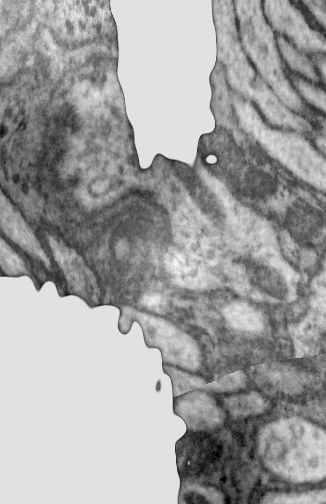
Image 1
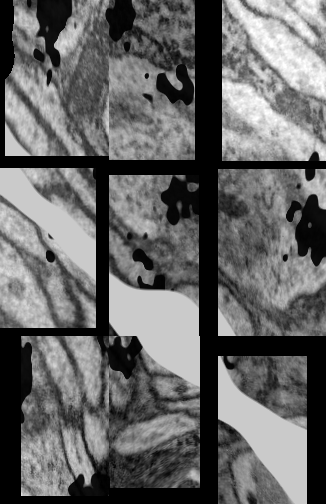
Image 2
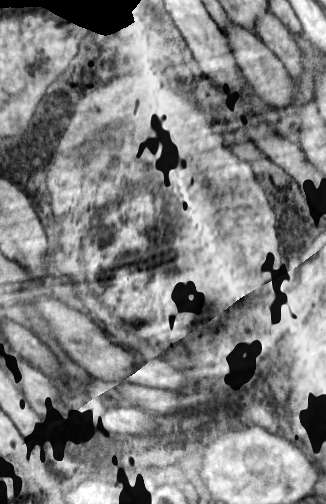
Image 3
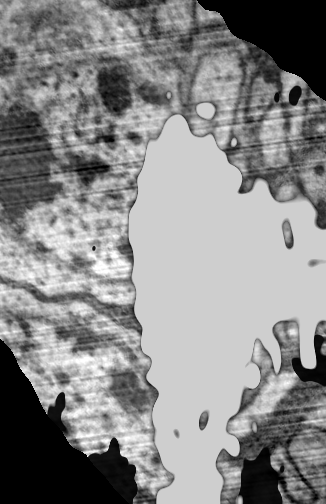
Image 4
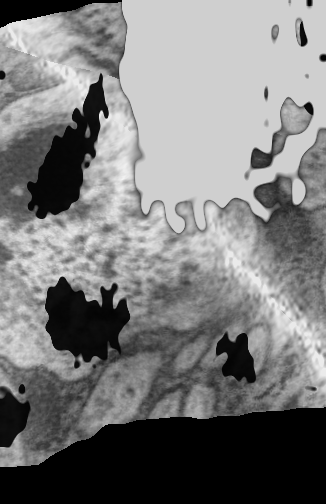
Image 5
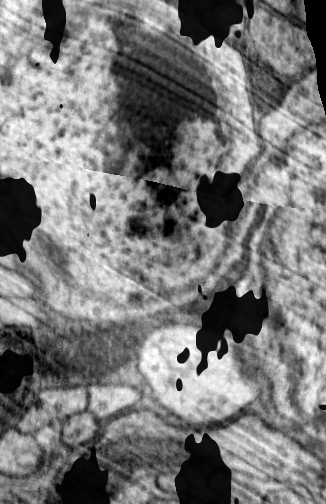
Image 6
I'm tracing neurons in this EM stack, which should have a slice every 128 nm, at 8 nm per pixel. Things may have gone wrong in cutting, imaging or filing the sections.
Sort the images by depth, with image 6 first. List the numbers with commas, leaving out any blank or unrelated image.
6, 5, 4, 3, 2, 1

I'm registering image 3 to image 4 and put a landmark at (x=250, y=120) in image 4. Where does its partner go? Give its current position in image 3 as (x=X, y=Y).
(x=7, y=338)

